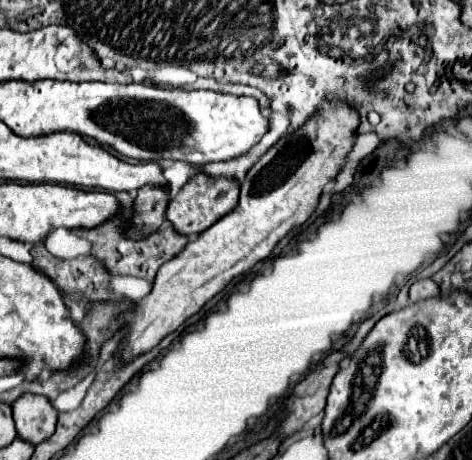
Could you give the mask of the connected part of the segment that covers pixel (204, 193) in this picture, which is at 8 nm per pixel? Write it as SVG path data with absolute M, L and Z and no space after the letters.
M197 174L191 178L179 194L169 202L167 208L167 220L173 224L177 232L183 236L197 236L203 230L211 228L217 220L221 220L225 214L229 214L233 208L237 208L239 200L239 184L235 180L227 180L223 176L207 176L207 174Z

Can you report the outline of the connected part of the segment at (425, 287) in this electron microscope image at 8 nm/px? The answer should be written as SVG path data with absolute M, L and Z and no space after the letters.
M423 278L423 280L417 280L411 284L409 288L409 298L411 300L425 300L425 298L431 298L431 296L439 296L441 290L437 288L437 284L433 282L433 278Z

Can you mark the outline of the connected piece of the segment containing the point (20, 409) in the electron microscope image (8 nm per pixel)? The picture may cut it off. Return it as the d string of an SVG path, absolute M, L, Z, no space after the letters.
M21 394L13 402L13 420L19 436L31 444L41 444L55 432L59 410L41 394Z

